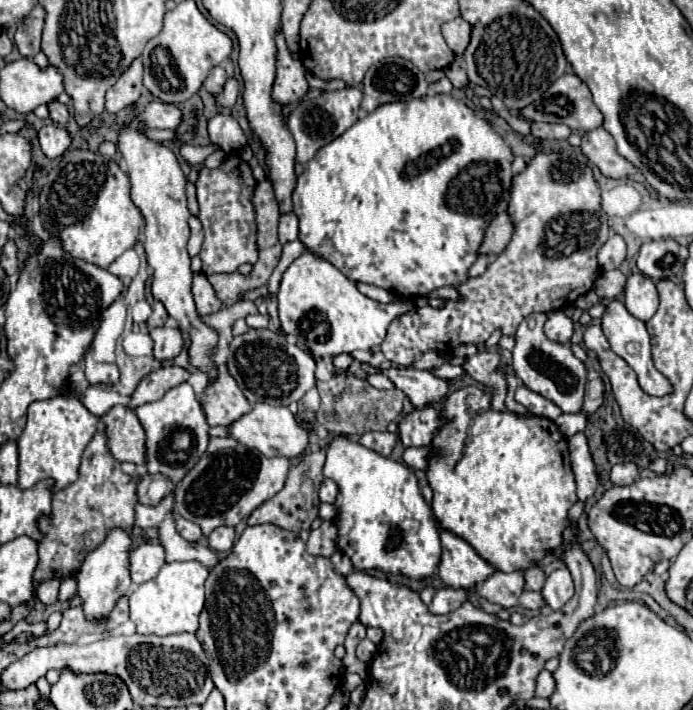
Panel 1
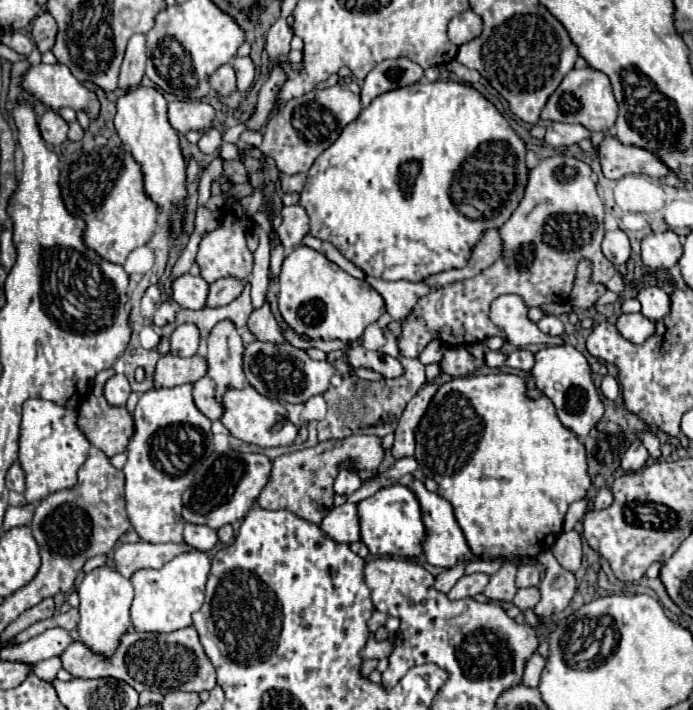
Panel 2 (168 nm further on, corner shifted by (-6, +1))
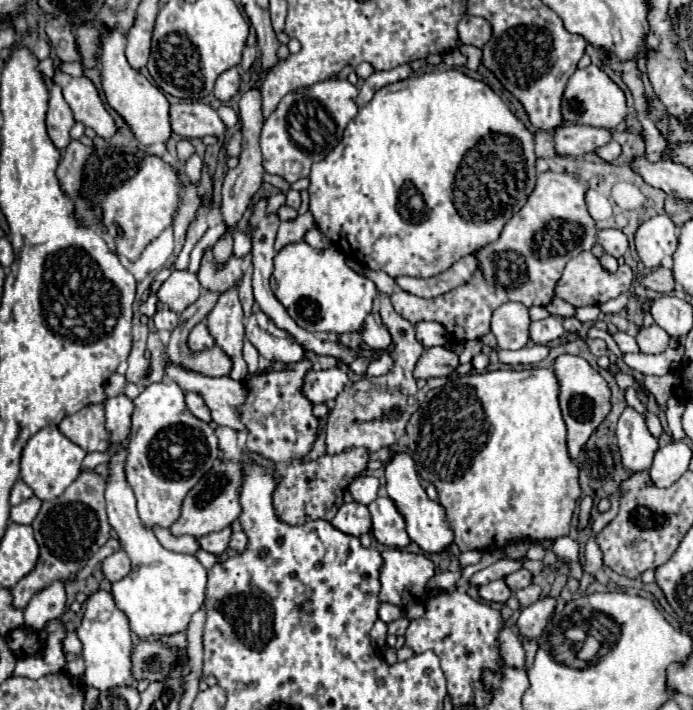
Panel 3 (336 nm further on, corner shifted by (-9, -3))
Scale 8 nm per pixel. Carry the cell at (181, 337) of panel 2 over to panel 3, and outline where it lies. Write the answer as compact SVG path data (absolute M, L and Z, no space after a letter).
M200 322L192 328L190 336L188 336L188 348L192 352L202 352L202 350L208 350L214 346L214 338L210 336L210 332L206 330L206 326Z

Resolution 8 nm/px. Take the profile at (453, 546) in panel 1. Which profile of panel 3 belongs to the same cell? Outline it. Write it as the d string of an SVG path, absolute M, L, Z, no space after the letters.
M396 454L392 462L386 464L386 494L396 500L396 506L406 520L410 540L414 540L426 554L446 552L450 544L454 544L454 530L450 528L444 506L438 500L430 500L426 496L426 490L422 488L414 468L414 460L408 454Z

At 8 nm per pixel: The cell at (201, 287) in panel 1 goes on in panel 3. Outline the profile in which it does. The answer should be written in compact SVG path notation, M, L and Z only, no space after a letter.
M172 270L170 278L158 290L158 300L166 304L172 312L180 314L200 298L200 292L202 288L196 274L186 270Z

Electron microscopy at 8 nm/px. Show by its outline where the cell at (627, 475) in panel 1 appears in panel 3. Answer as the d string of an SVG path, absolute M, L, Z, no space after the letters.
M626 408L618 420L616 436L624 468L632 472L648 470L658 452L658 440L648 432L644 418L632 408Z

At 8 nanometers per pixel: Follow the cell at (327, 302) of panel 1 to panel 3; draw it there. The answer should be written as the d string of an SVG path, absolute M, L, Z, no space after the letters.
M306 242L284 246L276 254L270 286L298 326L320 334L352 334L362 330L378 294L378 288L370 278L360 276L346 266L346 256L336 246L316 250Z

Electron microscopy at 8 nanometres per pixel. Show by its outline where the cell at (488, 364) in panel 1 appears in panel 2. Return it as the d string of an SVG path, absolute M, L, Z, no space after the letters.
M457 346L457 348L447 348L441 362L439 362L439 368L443 374L449 374L449 376L467 376L471 372L475 372L477 368L483 366L483 360L475 360L465 346Z

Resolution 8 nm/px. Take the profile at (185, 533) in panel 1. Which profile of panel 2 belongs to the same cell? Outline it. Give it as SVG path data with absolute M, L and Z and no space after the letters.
M185 524L183 540L189 546L193 546L195 550L201 550L201 552L207 552L207 550L215 548L217 542L219 542L217 530L209 528L209 526L197 526L197 524Z

